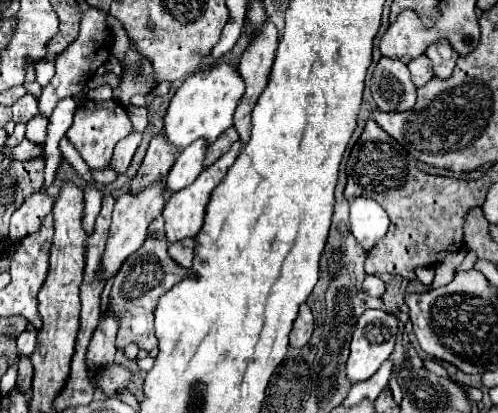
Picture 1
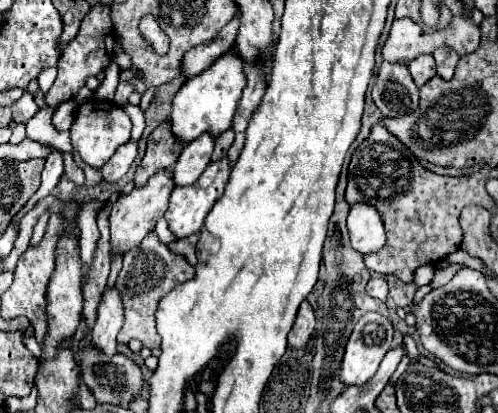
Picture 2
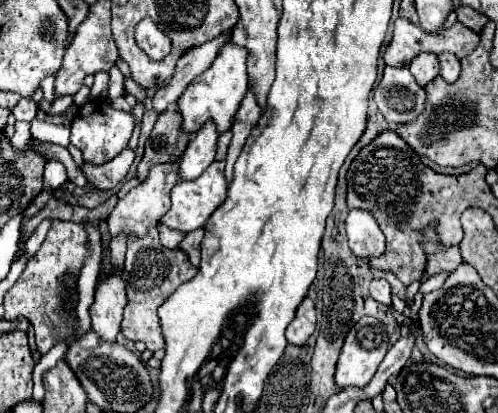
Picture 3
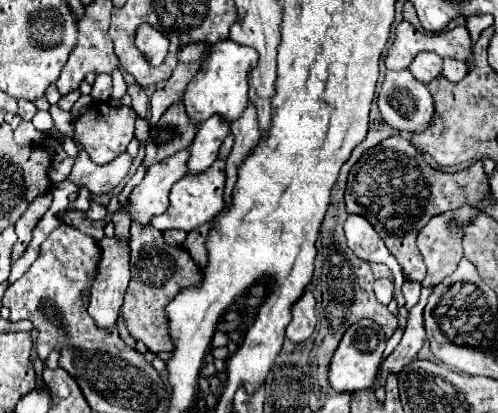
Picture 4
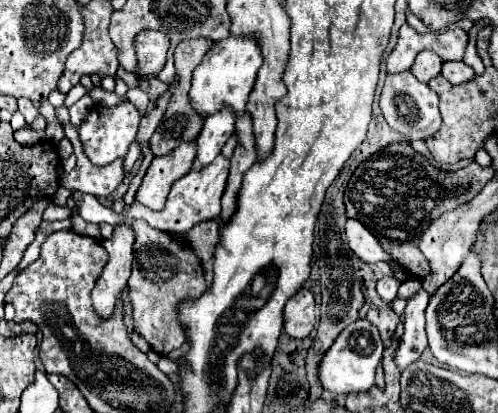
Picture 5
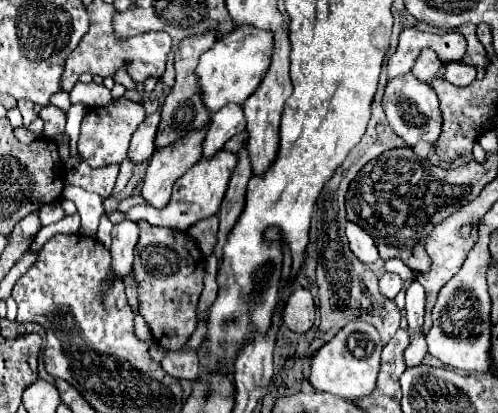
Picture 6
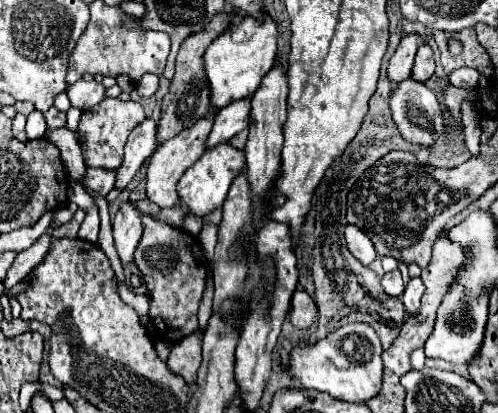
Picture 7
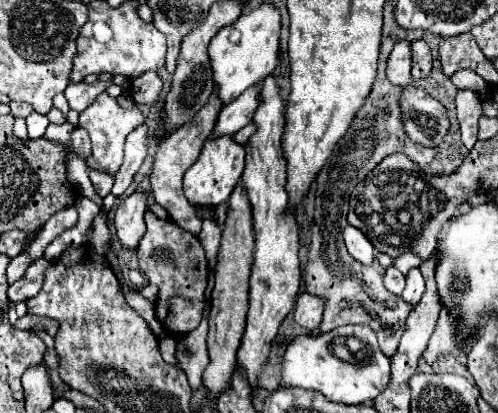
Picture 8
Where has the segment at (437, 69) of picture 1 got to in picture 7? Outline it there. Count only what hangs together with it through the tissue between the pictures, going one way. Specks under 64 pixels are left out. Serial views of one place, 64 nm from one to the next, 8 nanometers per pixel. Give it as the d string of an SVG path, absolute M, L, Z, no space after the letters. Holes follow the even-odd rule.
M458 68L452 74L448 74L448 80L456 88L476 88L480 74L474 68Z

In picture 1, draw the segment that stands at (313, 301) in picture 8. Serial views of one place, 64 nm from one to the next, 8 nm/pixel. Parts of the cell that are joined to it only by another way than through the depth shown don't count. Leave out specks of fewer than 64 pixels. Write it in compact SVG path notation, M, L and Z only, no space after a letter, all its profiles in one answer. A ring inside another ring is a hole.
M302 304L298 318L294 320L294 328L290 332L290 346L294 346L294 348L306 346L310 336L312 336L312 330L314 330L314 318L312 318L310 306Z

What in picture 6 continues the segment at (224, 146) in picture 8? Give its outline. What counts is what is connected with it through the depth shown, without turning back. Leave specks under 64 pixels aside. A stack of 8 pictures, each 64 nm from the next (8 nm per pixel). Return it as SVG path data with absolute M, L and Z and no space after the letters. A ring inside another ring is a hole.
M220 150L214 158L202 158L200 162L196 162L184 176L180 176L174 184L174 192L172 192L172 200L166 208L156 210L152 206L134 206L132 210L126 212L128 218L140 222L146 220L154 226L166 226L166 228L178 228L180 232L186 232L192 224L196 224L202 218L214 216L220 210L224 192L228 188L228 180L236 168L236 160L238 156L228 152L228 150Z

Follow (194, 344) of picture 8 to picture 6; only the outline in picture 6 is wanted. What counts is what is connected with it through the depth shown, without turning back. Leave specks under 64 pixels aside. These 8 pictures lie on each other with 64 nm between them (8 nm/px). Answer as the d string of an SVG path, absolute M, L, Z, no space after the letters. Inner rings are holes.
M186 346L178 348L178 352L166 352L166 356L160 362L168 374L174 378L184 380L196 380L200 374L200 358L198 350L188 350Z

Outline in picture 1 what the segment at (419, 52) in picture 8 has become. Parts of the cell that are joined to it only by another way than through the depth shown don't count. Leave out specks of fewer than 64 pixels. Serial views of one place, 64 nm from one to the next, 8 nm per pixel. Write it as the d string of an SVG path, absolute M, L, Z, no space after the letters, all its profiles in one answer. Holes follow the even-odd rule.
M418 56L408 64L410 72L412 72L412 82L416 84L416 88L424 86L430 78L434 78L432 72L432 60L428 60L428 56Z

